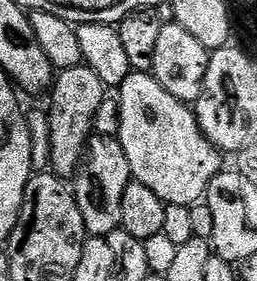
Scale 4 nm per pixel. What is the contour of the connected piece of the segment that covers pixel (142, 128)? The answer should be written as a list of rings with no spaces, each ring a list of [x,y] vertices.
[[[150,72],[131,73],[118,87],[117,97],[121,116],[117,137],[129,158],[132,179],[153,188],[167,205],[196,205],[220,172],[221,154],[201,132],[194,109],[165,92]]]

